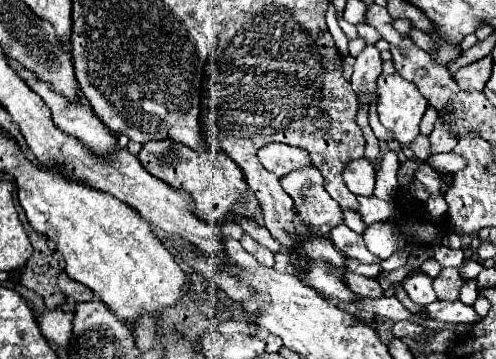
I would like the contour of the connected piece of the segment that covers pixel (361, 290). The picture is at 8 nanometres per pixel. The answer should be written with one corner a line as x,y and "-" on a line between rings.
345,271
345,279
347,279
345,285
349,283
349,289
353,289
353,293
357,293
359,297
373,297
373,299
383,297
383,289
375,279
361,277
353,271

